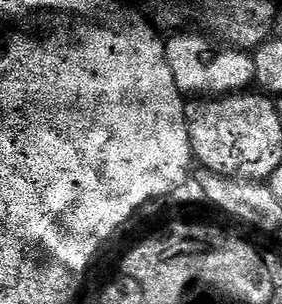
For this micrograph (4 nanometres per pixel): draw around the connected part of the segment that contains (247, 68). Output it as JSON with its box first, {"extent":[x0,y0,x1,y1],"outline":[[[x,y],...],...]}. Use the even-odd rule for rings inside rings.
{"extent":[165,33,256,97],"outline":[[[187,33],[172,34],[175,36],[171,40],[168,38],[165,43],[168,52],[173,53],[174,83],[177,85],[180,94],[187,97],[194,95],[218,97],[244,92],[254,84],[256,74],[252,54],[235,49],[215,51],[211,47],[212,40],[206,34],[183,34]]]}

